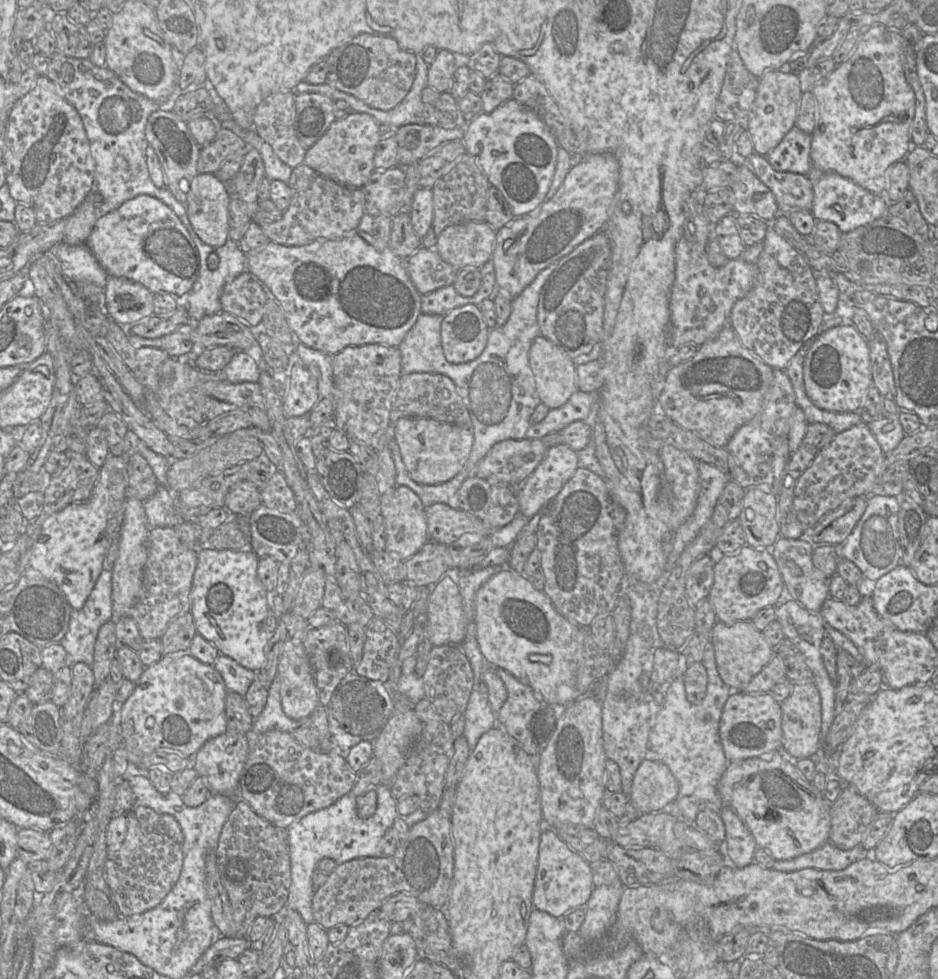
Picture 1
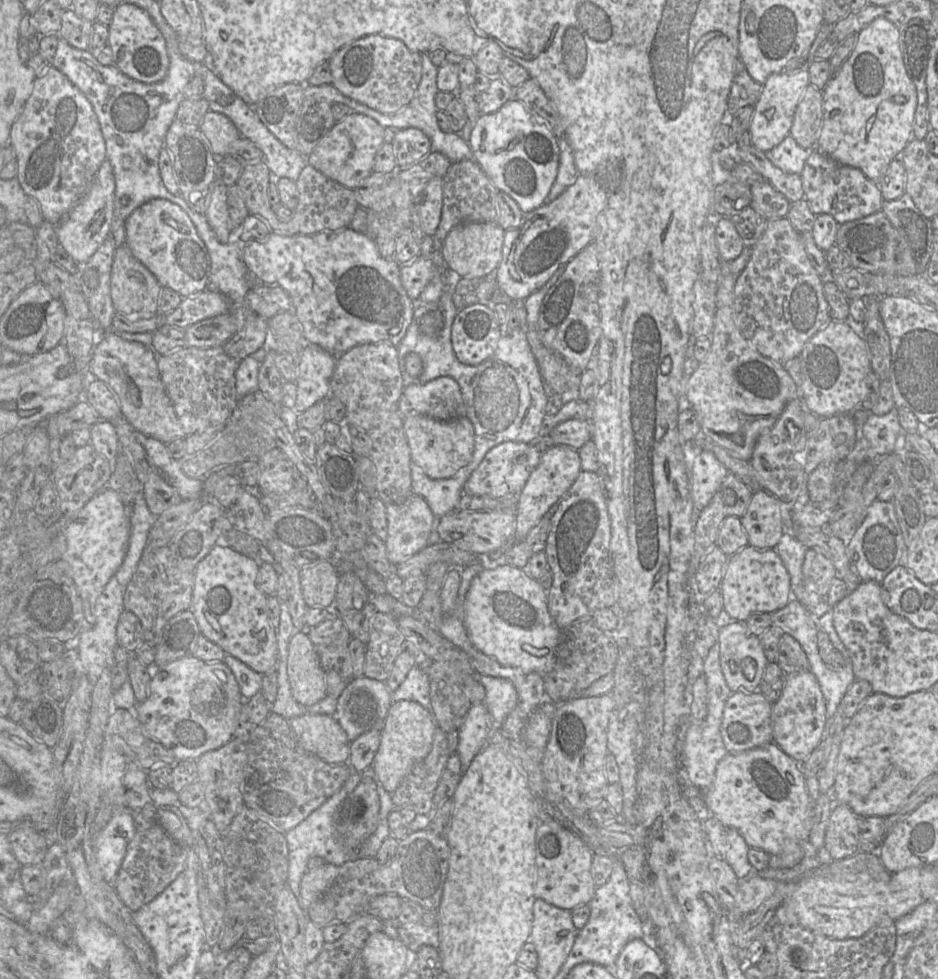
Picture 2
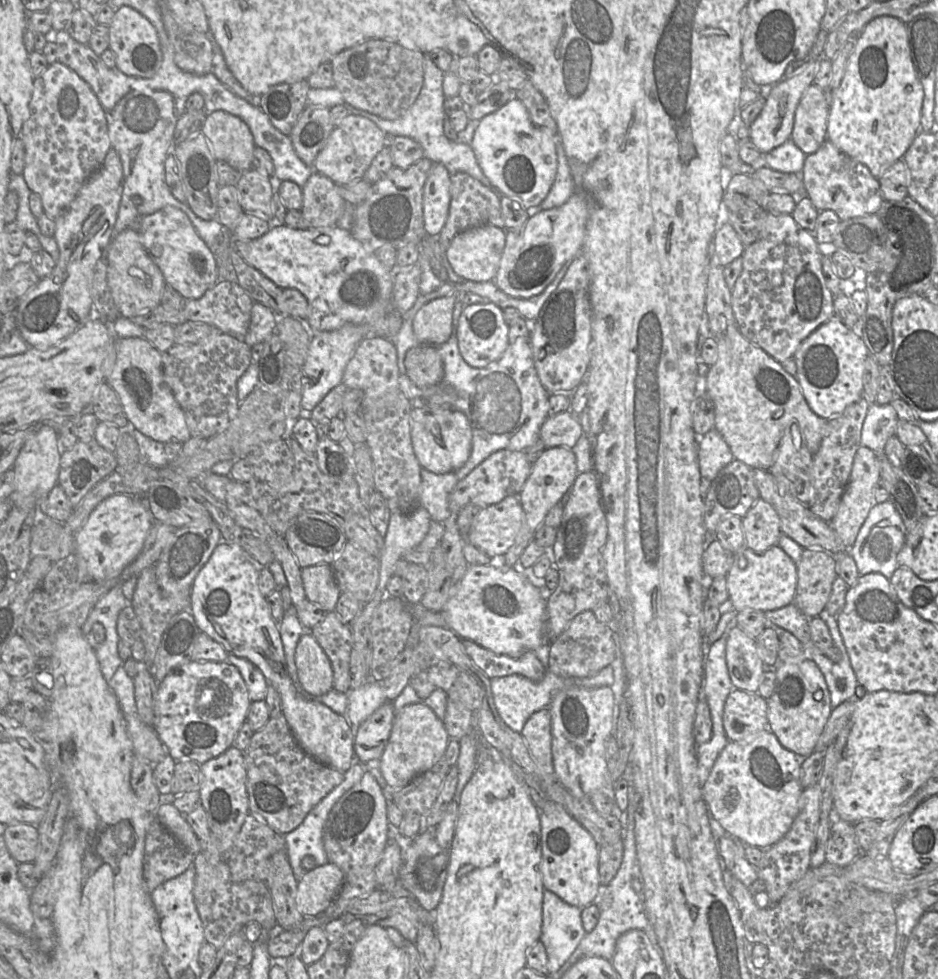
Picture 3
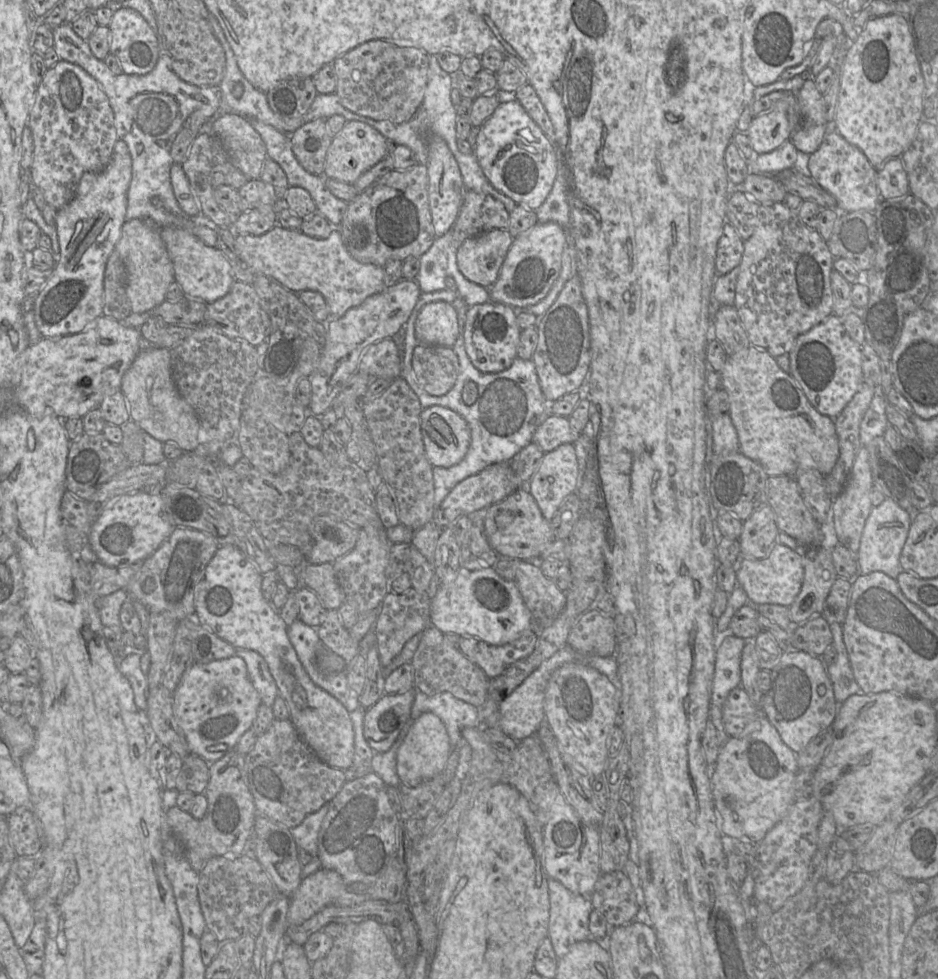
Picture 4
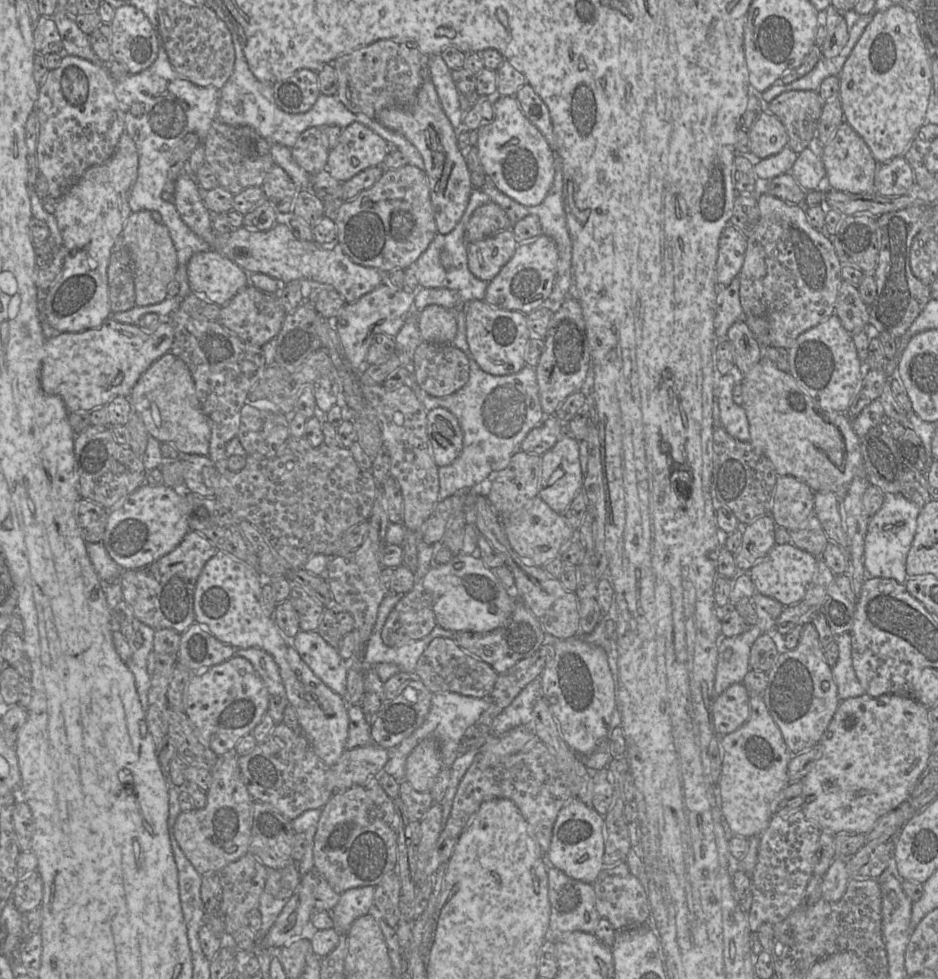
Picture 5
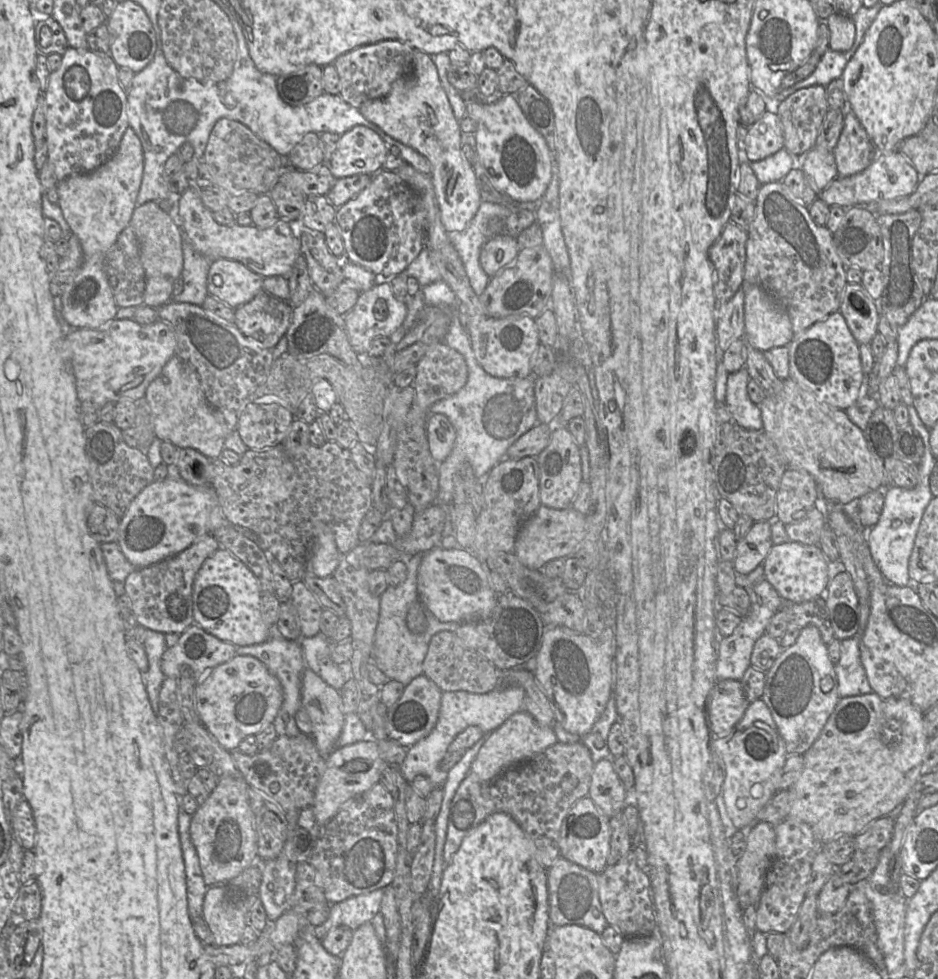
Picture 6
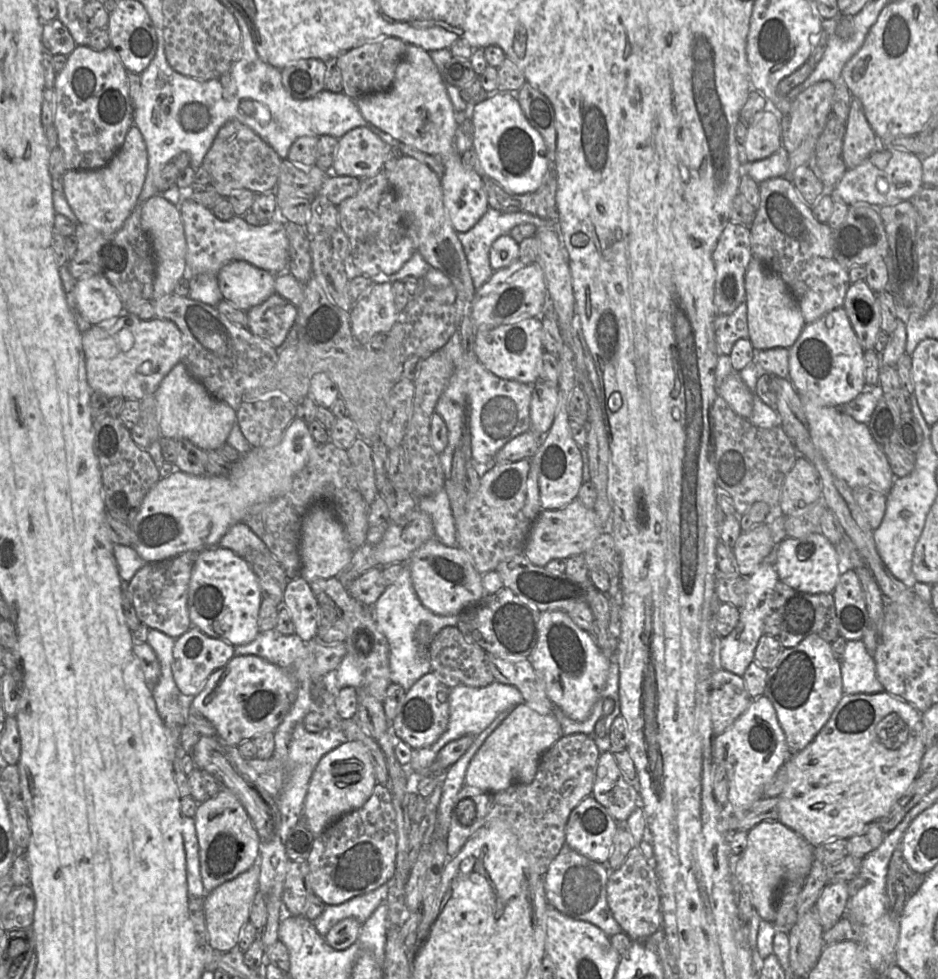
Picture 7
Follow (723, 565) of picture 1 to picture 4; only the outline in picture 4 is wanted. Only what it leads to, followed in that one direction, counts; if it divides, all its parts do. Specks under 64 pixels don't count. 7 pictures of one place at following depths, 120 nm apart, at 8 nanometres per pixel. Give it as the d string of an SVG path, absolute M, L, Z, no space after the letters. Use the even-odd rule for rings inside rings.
M776 542L764 559L741 558L736 565L737 585L743 588L749 603L757 607L774 604L790 607L797 597L804 576L804 557L800 550L793 550Z

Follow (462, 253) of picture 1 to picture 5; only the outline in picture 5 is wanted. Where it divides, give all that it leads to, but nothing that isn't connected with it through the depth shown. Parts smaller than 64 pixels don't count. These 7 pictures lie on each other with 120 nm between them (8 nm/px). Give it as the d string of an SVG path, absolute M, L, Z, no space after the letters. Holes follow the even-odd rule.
M505 229L482 240L467 244L470 272L480 280L490 282L511 259L518 243L511 229Z

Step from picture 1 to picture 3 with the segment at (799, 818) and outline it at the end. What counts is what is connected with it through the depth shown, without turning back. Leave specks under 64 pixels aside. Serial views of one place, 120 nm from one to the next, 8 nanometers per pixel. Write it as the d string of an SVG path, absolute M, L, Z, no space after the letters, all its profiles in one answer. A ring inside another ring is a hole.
M766 729L746 740L728 741L702 784L710 816L725 834L759 849L766 849L789 831L799 809L801 759L785 749Z

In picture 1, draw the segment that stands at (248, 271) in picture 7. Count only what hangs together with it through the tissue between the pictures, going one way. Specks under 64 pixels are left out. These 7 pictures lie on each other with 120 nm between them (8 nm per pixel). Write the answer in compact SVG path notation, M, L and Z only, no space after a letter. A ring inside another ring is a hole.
M138 195L99 217L85 244L109 276L140 283L153 294L187 294L199 275L200 255L189 231L168 205L150 195Z

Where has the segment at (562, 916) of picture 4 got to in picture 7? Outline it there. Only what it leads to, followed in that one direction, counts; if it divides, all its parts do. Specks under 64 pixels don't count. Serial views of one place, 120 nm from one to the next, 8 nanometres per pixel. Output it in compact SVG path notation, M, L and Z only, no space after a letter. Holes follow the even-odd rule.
M564 844L544 875L544 892L549 907L570 918L595 925L608 937L623 932L607 903L609 874L610 869L606 864L592 861Z

